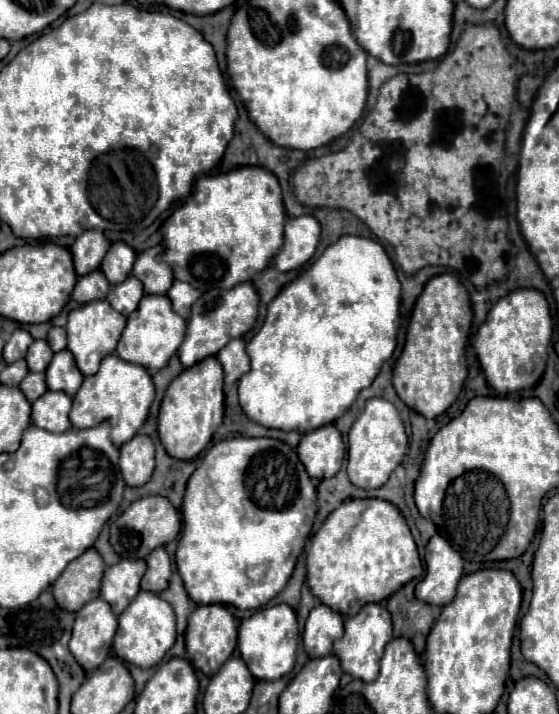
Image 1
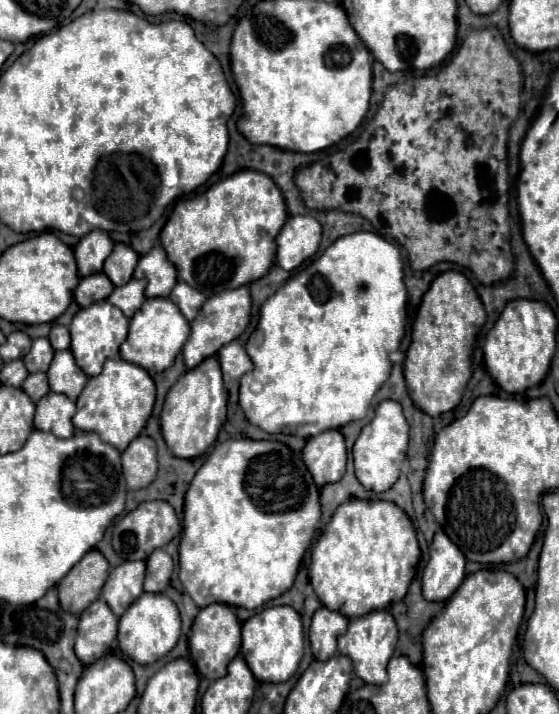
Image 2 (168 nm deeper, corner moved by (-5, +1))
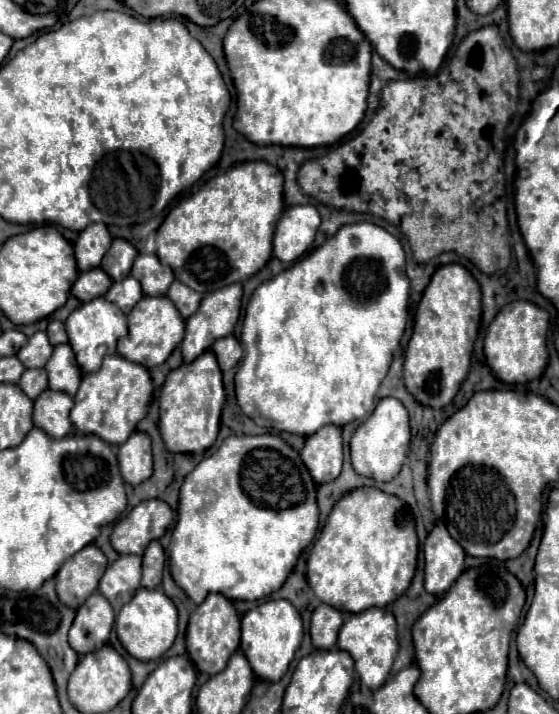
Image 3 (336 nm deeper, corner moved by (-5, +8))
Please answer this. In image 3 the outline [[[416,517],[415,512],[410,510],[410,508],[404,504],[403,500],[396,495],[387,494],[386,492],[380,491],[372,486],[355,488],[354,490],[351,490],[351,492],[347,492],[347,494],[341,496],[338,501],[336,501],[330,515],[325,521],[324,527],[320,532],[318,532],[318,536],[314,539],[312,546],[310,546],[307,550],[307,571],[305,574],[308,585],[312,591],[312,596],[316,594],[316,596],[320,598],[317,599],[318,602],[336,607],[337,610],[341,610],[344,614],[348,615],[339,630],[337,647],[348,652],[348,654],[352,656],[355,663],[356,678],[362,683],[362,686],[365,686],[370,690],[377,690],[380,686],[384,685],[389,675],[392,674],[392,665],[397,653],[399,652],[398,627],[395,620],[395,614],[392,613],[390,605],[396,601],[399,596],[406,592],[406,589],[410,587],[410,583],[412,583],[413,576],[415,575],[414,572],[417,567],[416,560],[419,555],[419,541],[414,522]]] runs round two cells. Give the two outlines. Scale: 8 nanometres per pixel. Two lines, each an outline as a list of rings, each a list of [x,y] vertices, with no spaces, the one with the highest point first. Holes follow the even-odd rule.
[[[372,486],[355,488],[354,490],[351,490],[351,492],[347,492],[347,494],[341,496],[338,501],[336,501],[336,504],[334,504],[330,515],[325,521],[324,527],[320,532],[318,532],[318,536],[314,539],[312,546],[310,546],[307,550],[307,571],[305,574],[308,585],[312,591],[312,596],[316,594],[316,596],[320,598],[317,599],[318,602],[336,607],[337,610],[341,610],[346,615],[351,613],[360,613],[363,612],[363,610],[369,610],[373,607],[390,606],[391,603],[396,601],[399,596],[406,592],[406,589],[410,587],[410,583],[412,583],[413,576],[415,575],[414,572],[417,567],[416,560],[419,555],[419,541],[414,522],[416,517],[415,512],[410,510],[410,508],[404,504],[402,499],[396,495],[387,494],[386,492],[380,491]]]
[[[390,606],[373,607],[346,616],[337,638],[337,647],[348,652],[355,663],[356,678],[362,686],[377,690],[391,675],[392,665],[399,652],[398,627]]]

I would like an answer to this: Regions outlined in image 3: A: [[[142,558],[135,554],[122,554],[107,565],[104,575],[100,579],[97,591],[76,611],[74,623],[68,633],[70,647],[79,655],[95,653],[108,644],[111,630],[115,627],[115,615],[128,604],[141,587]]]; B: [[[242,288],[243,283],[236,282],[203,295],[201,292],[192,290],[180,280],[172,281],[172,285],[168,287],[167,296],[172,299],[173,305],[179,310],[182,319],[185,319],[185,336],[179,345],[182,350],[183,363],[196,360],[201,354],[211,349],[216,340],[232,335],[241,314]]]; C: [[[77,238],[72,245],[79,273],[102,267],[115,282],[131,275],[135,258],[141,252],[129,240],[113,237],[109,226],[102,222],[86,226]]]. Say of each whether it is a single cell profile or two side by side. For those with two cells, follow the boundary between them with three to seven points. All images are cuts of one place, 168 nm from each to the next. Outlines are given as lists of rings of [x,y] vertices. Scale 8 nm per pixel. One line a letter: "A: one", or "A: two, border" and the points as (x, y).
A: two, border (97, 591), (107, 599), (111, 608), (116, 613)
B: two, border (203, 295), (199, 301), (199, 306), (185, 319)
C: two, border (113, 237), (102, 257), (101, 266)

